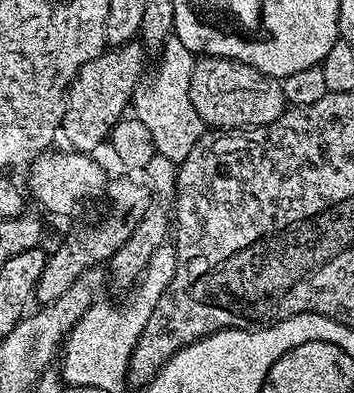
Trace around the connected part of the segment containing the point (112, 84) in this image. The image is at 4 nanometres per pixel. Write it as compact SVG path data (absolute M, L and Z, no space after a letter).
M135 39L119 45L117 47L107 48L99 57L93 57L88 63L84 63L84 67L80 67L80 71L74 77L74 82L66 91L66 110L62 116L62 127L60 130L61 140L66 140L71 150L76 153L93 154L93 149L101 147L102 143L109 138L113 127L120 121L124 114L132 105L132 98L139 88L140 81L138 79L142 75L142 63L145 61L148 53L144 48L141 40Z

